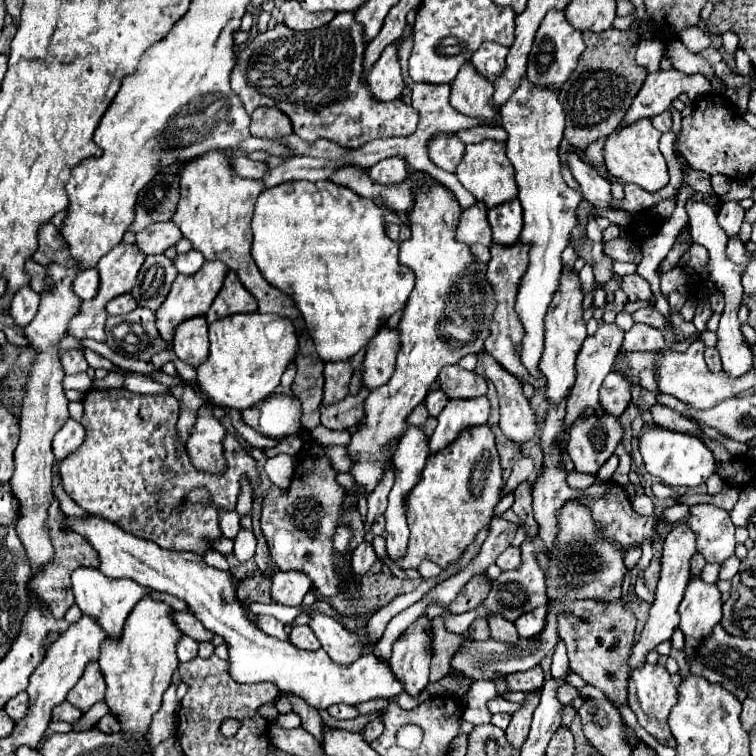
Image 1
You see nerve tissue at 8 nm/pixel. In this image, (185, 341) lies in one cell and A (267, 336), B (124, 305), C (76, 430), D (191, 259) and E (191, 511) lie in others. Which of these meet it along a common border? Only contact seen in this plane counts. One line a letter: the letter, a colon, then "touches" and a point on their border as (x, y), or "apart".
A: touches (208, 347)
B: apart
C: apart
D: apart
E: apart

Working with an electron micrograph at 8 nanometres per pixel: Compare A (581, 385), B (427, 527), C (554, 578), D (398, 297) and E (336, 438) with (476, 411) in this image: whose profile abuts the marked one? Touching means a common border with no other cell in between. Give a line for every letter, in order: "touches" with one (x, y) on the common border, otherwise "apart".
A: apart
B: touches (456, 439)
C: apart
D: apart
E: apart

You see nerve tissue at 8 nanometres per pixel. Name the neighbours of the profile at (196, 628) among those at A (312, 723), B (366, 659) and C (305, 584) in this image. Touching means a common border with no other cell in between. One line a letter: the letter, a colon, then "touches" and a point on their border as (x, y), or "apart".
A: apart
B: touches (202, 623)
C: apart

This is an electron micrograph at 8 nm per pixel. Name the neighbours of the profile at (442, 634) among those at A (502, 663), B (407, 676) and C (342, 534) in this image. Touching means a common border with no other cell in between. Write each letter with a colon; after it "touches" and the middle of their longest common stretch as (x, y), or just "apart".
A: touches (452, 657)
B: touches (430, 650)
C: apart

